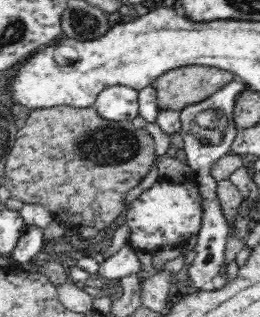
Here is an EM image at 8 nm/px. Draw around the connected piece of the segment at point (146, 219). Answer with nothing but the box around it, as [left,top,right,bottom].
[125,178,201,253]

